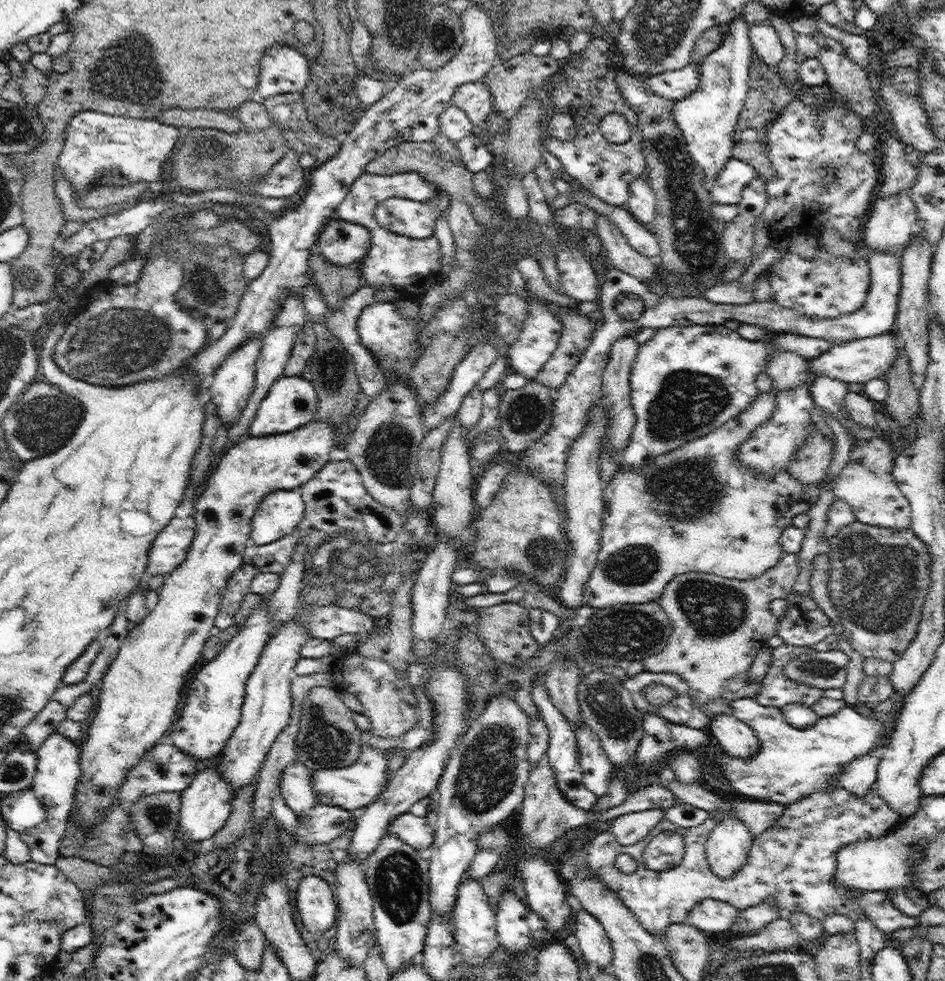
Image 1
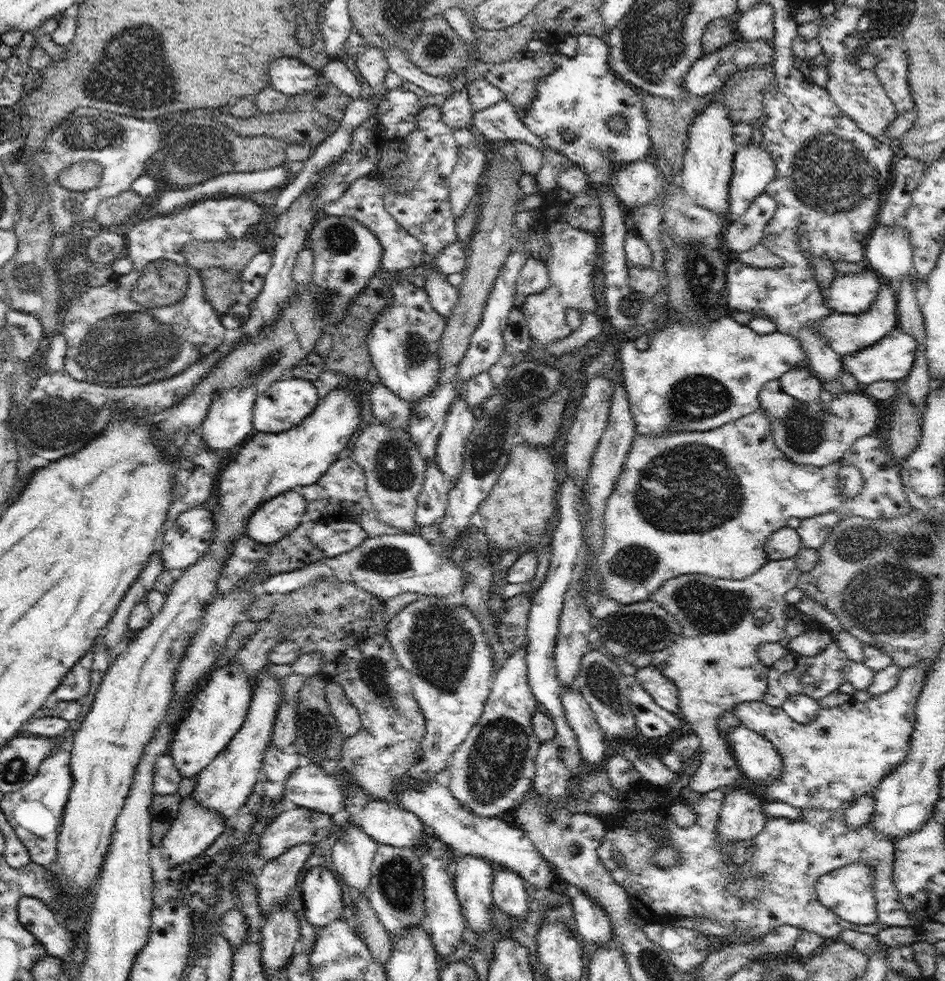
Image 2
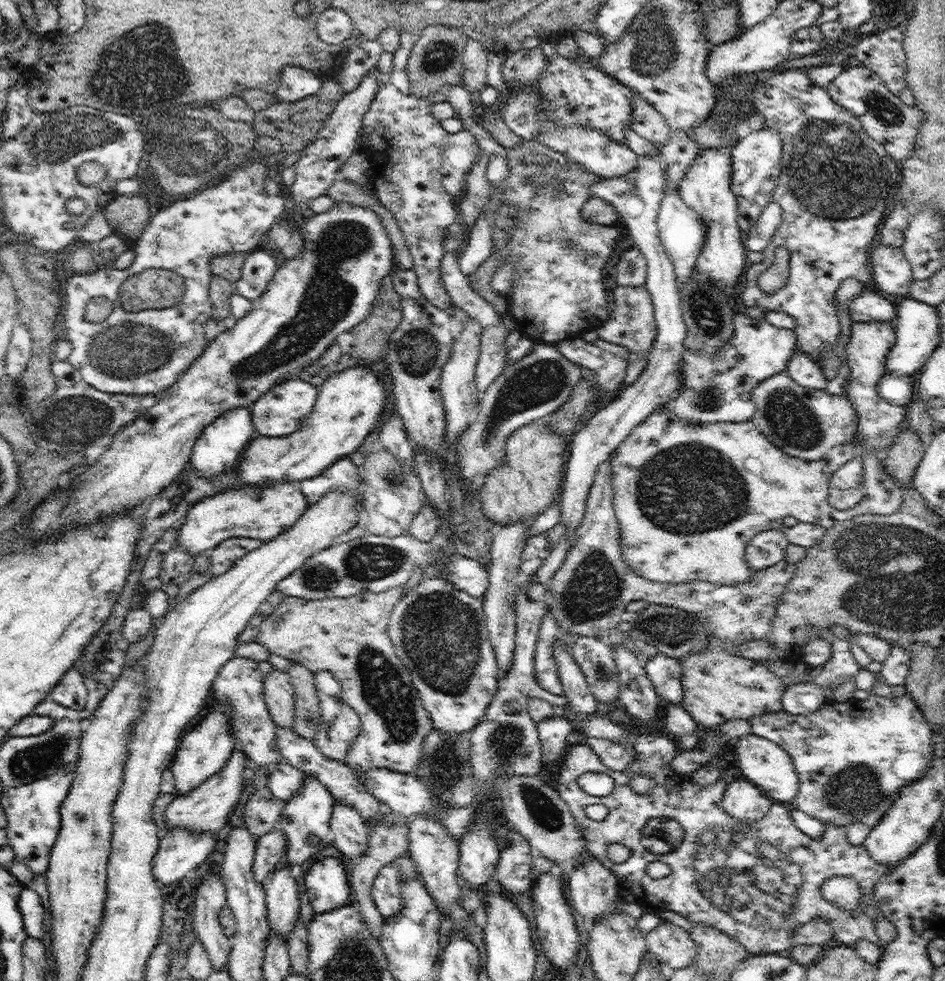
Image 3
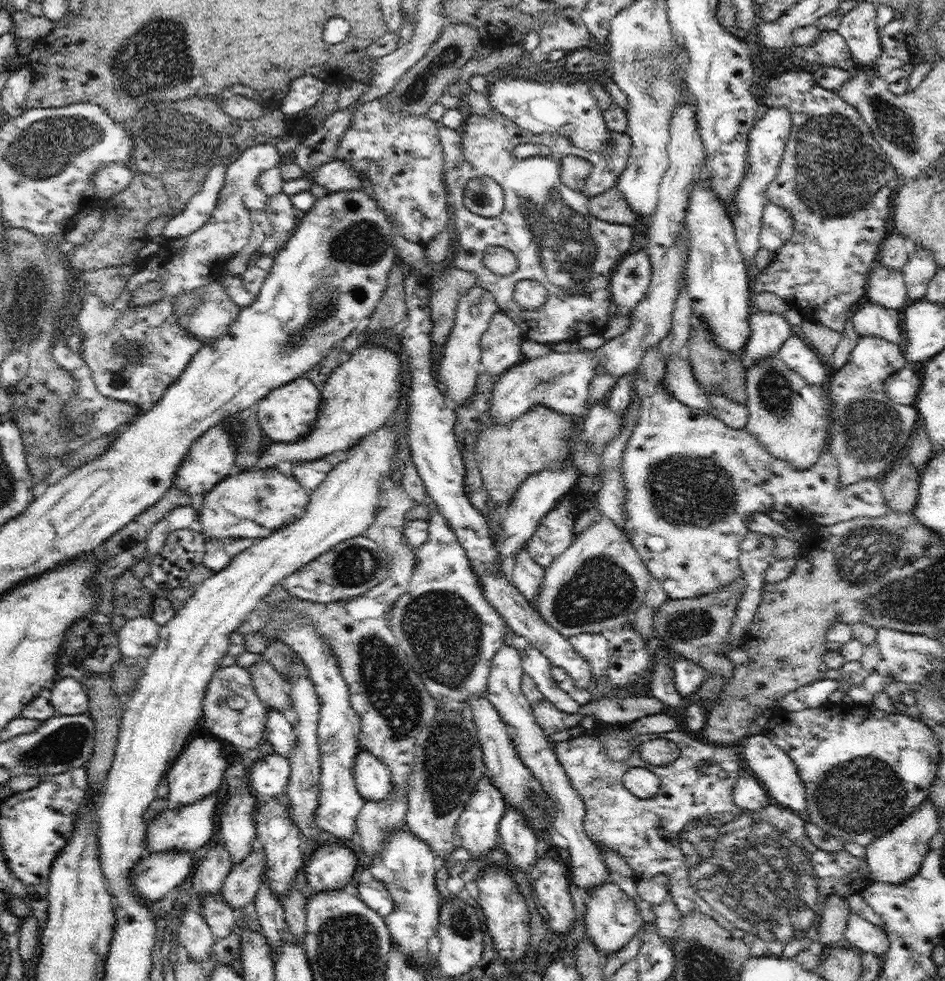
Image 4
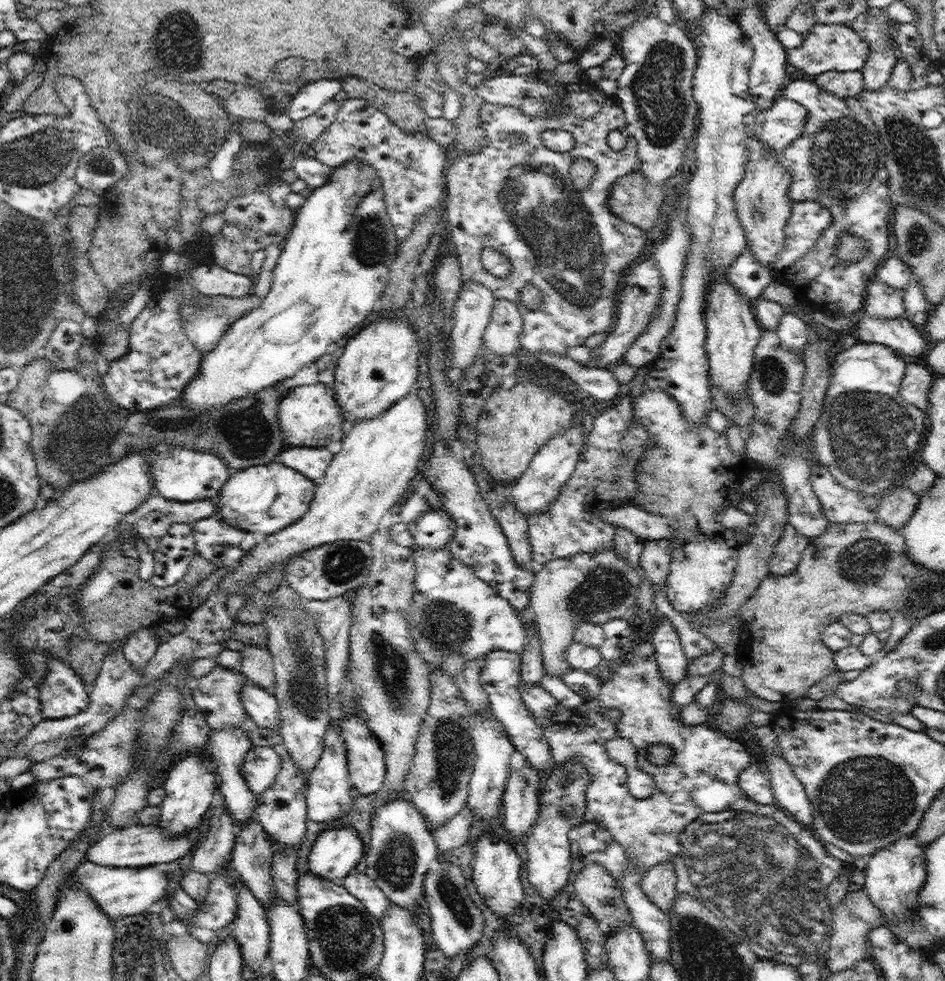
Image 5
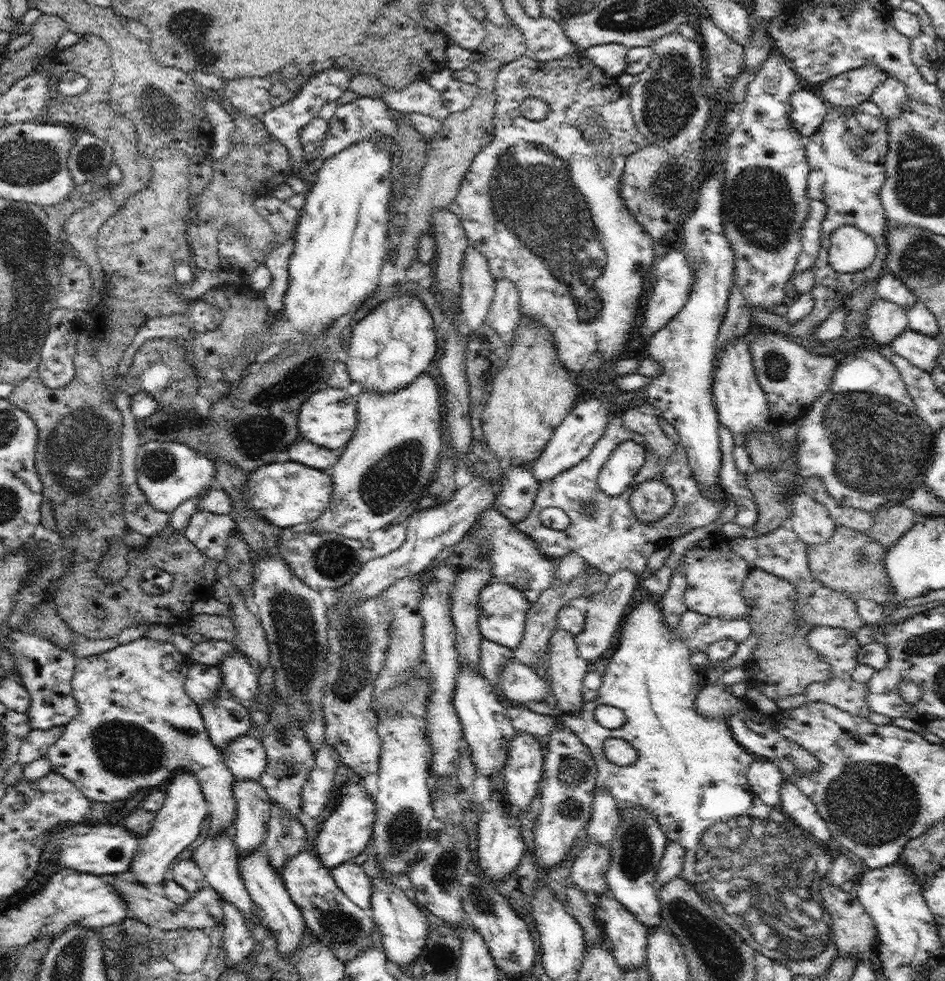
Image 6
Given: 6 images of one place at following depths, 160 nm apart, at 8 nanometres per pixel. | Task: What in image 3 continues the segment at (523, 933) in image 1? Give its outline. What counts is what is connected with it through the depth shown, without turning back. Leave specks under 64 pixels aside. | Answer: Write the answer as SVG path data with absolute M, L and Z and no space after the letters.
M510 830L507 836L508 845L499 852L499 863L494 877L513 894L531 890L536 876L532 870L530 846L519 832Z

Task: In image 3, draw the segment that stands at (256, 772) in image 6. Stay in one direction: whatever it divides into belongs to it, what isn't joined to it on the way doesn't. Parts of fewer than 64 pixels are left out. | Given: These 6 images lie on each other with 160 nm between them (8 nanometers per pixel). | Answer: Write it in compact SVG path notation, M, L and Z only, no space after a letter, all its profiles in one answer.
M280 761L278 766L270 770L268 776L270 776L268 778L270 792L284 802L296 796L296 793L304 785L304 780L306 780L306 774L285 761Z

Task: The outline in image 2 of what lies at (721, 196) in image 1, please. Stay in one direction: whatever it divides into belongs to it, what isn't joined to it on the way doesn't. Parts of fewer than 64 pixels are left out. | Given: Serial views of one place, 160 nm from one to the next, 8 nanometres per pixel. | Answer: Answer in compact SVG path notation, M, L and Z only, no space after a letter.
M764 145L737 148L729 186L731 214L742 217L776 176L776 163Z

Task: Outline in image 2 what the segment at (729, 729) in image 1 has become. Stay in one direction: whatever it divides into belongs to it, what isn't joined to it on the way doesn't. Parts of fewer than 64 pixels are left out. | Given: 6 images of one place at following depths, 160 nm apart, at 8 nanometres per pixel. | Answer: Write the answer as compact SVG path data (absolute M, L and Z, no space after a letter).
M746 726L723 735L743 776L753 783L774 783L782 777L782 757L770 742Z

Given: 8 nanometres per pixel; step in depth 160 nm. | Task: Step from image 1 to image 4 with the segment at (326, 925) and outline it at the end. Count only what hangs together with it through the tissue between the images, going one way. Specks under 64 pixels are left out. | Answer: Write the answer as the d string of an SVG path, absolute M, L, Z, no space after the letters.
M336 842L334 844L324 843L315 845L314 850L310 853L310 860L305 863L303 869L309 886L314 887L317 893L343 889L348 882L351 882L357 866L358 858L349 846Z

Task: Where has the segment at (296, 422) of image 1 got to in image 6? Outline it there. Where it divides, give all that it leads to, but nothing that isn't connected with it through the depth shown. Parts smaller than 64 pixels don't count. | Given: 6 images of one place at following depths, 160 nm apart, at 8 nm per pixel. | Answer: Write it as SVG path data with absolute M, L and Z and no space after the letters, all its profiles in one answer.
M329 386L311 394L299 410L300 440L313 442L337 453L346 448L357 429L357 395L353 392Z

